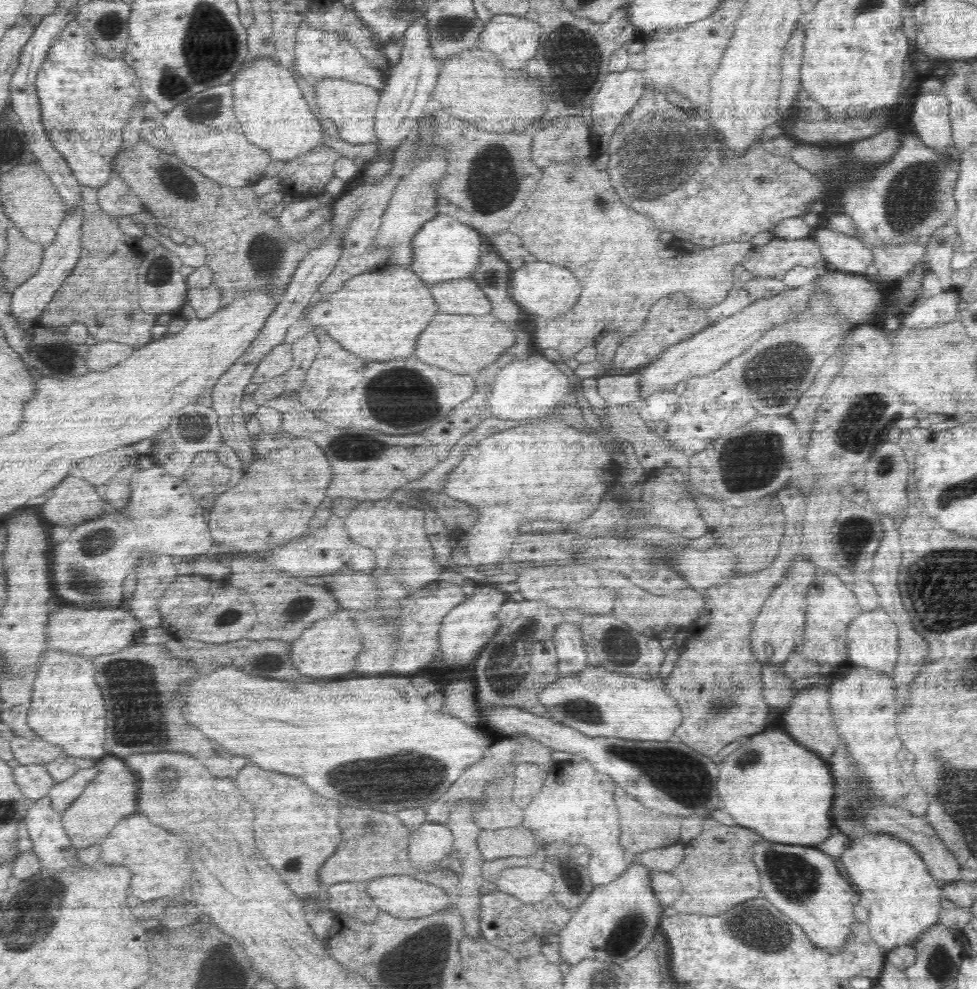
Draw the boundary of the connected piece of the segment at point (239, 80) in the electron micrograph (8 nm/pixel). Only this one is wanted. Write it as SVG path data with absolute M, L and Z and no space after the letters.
M258 58L254 62L244 63L242 70L235 74L236 78L232 80L232 90L234 90L234 112L238 122L244 128L244 134L248 138L248 142L264 148L270 152L270 156L274 160L292 160L300 154L306 154L308 150L312 150L314 146L320 145L322 142L322 126L318 122L318 118L312 114L312 110L308 108L304 94L300 92L296 80L292 78L292 74L288 70L284 70L279 62L274 62L270 58Z

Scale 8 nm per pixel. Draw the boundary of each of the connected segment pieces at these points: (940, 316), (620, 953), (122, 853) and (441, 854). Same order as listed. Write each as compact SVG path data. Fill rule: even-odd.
M958 287L948 292L940 292L936 296L930 296L924 300L924 304L914 304L904 312L901 318L901 326L908 328L931 328L936 325L952 322L958 318L958 303L961 301Z
M630 859L629 867L619 877L616 877L614 882L600 886L593 885L594 890L591 890L584 902L574 912L571 912L570 920L559 931L560 962L572 966L586 958L596 958L604 960L604 962L622 964L629 959L638 957L642 950L649 948L652 938L660 931L656 928L663 916L662 904L651 887L651 873L646 866L634 863Z
M132 814L132 816L122 818L116 824L116 828L110 832L110 836L102 840L100 848L102 848L102 856L100 856L102 864L116 864L116 866L126 866L132 870L134 880L130 884L128 894L136 896L142 902L150 902L150 900L170 896L170 894L180 894L184 884L188 884L192 868L186 858L186 852L188 852L186 842L180 840L180 836L174 836L154 826L146 816Z
M425 821L411 833L408 858L416 868L436 870L439 862L454 850L453 842L452 831L446 824Z

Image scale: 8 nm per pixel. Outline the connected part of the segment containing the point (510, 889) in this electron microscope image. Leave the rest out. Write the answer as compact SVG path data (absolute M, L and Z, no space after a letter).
M508 868L500 874L500 878L496 878L491 884L497 890L517 896L522 902L541 902L552 893L554 878L550 874L546 874L542 870L534 870L534 868Z

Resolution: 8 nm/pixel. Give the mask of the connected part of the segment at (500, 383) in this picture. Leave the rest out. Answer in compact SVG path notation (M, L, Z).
M532 356L520 362L512 362L502 368L492 386L492 394L488 396L490 412L492 416L502 420L528 420L546 416L572 389L568 386L568 376L558 369L556 362L546 360L544 356Z

